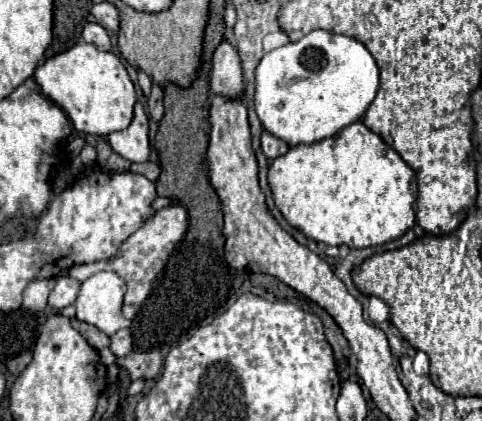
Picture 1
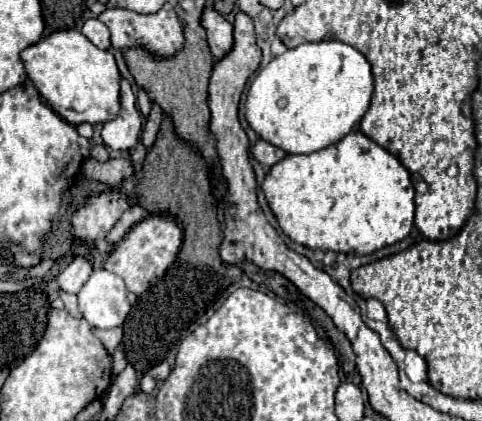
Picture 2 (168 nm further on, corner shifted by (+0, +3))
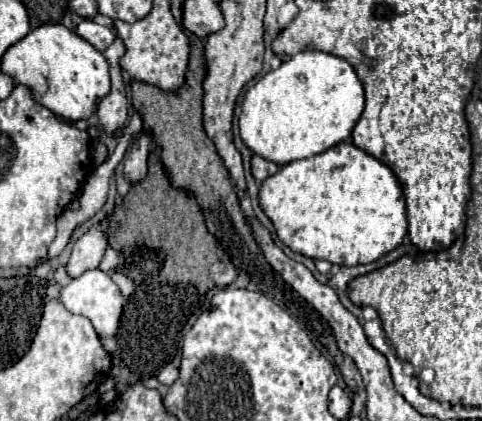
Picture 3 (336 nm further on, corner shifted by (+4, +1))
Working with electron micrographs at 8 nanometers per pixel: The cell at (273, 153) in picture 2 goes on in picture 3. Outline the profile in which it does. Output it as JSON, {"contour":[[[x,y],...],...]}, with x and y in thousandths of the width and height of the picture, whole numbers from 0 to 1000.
{"contour":[[[535,368],[523,373],[523,420],[531,425],[531,435],[544,435],[548,425],[556,425],[560,416],[568,416],[577,406],[577,392],[564,382],[552,382]]]}

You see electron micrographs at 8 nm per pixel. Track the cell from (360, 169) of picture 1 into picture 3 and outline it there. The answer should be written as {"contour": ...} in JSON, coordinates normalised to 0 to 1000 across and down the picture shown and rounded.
{"contour":[[[701,340],[664,368],[585,392],[573,416],[544,435],[539,492],[573,539],[577,568],[610,601],[722,634],[784,620],[834,577],[846,544],[842,482],[826,425],[797,387],[730,340]]]}

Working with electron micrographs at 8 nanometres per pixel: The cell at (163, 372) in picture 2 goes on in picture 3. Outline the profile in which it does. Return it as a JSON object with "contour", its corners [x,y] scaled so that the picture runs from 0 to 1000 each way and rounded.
{"contour":[[[353,862],[328,886],[328,905],[340,910],[340,914],[357,914],[365,905],[365,895],[369,895],[369,876],[361,867],[353,867]]]}

